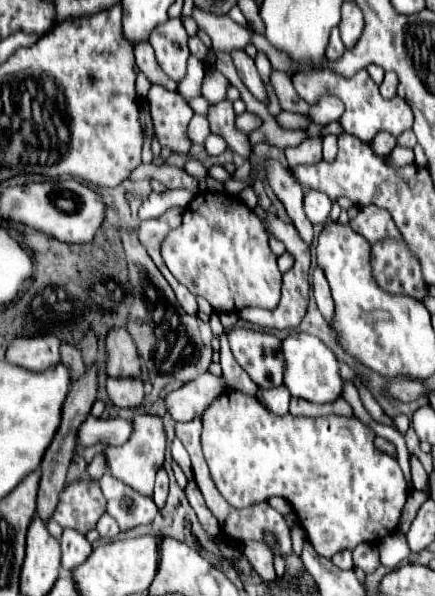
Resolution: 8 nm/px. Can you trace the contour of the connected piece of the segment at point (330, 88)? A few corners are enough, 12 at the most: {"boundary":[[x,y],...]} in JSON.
{"boundary":[[330,68],[292,76],[312,106],[338,96],[346,134],[400,136],[414,124],[410,104],[384,100],[366,70],[344,78]]}

